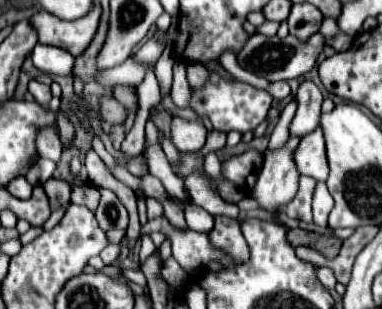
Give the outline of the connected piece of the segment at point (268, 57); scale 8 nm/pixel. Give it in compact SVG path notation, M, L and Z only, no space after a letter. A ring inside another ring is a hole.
M255 34L249 38L249 42L243 46L243 50L237 54L237 60L245 70L249 70L257 76L263 76L271 82L303 78L315 66L315 60L321 54L323 44L325 44L325 40L321 34L313 34L307 42L301 42L295 36L287 36L285 40L279 40L277 36Z

